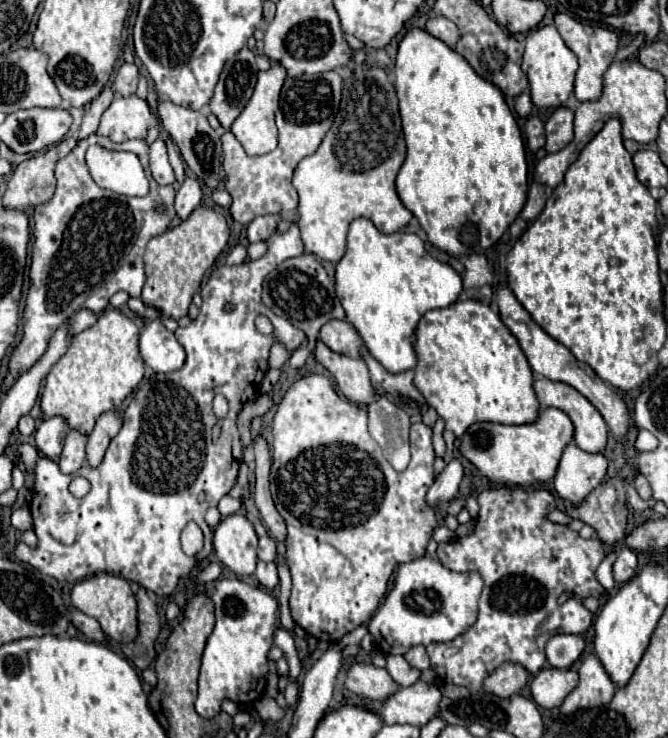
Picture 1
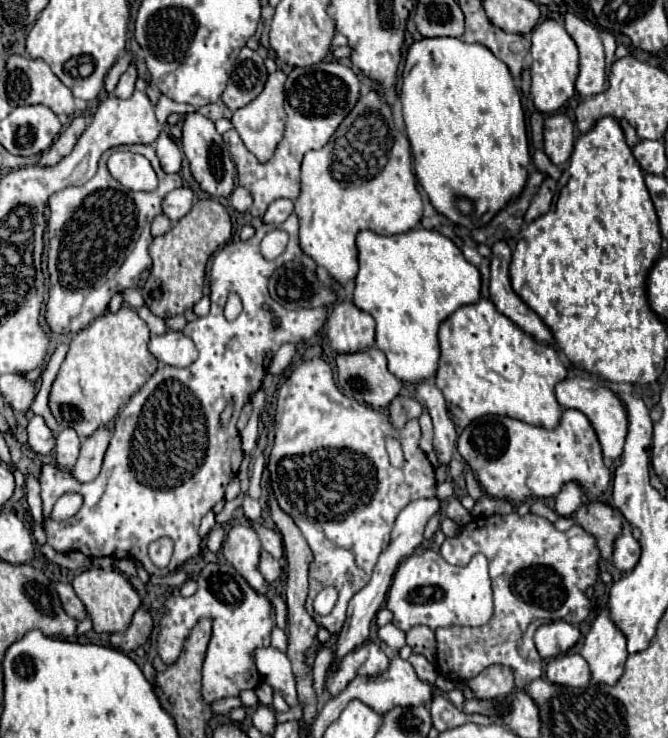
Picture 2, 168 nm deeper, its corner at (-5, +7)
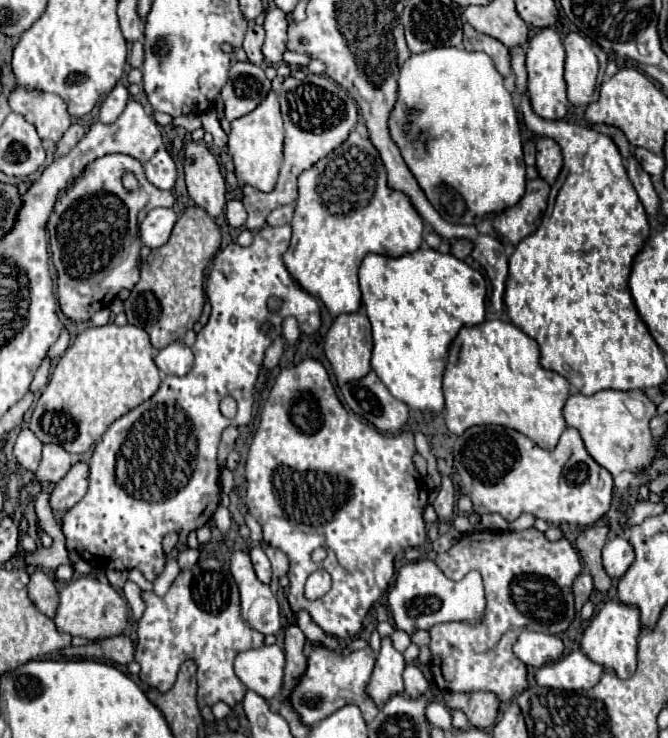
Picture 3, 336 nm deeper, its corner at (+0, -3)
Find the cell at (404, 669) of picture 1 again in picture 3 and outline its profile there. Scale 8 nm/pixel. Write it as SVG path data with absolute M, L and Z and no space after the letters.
M413 665L405 667L403 679L405 679L405 693L407 693L409 697L413 697L413 699L423 697L425 691L429 689L429 683L427 683L427 679L423 677L423 673L421 673L417 667L413 667Z

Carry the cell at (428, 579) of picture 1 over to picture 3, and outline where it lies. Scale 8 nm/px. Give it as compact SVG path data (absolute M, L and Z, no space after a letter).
M419 559L419 561L403 565L397 571L395 583L387 595L387 609L395 625L407 635L413 635L419 629L431 629L437 623L449 623L449 621L461 621L475 627L483 621L485 603L487 601L485 601L483 579L477 569L473 569L461 581L451 581L429 559Z

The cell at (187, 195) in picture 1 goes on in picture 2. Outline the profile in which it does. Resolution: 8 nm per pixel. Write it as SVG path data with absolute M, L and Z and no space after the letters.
M180 187L170 191L164 199L162 199L162 213L170 219L172 225L176 225L192 207L192 199L194 193L188 187Z

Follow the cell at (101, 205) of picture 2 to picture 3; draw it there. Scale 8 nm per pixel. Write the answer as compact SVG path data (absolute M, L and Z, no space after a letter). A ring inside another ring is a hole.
M117 153L117 155L105 155L101 159L95 159L89 167L85 167L81 177L57 197L57 209L53 209L49 217L47 231L49 231L49 243L51 243L51 259L57 271L59 307L67 319L77 323L91 321L95 313L95 301L99 311L101 307L107 307L123 288L132 290L139 281L139 253L142 245L138 236L131 235L139 235L137 217L139 217L139 211L149 203L151 187L153 185L147 181L143 165L135 157ZM125 171L133 171L139 179L139 189L135 193L127 193L121 185L121 175Z

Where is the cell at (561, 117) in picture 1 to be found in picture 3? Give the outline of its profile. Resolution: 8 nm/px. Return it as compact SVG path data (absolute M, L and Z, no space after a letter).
M539 137L539 141L537 141L537 169L539 169L539 175L547 183L553 185L561 167L563 167L561 147L549 137Z

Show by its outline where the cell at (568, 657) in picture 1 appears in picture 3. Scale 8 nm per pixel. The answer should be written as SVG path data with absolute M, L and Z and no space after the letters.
M521 631L513 651L515 655L531 667L543 667L545 663L551 663L553 659L559 659L563 655L563 641L555 635L547 633L531 633Z

